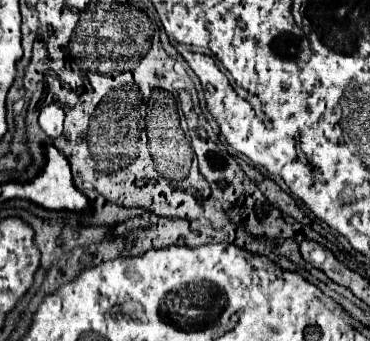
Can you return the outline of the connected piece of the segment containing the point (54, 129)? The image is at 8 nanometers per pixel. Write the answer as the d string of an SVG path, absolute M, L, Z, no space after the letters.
M52 104L40 109L38 122L50 139L58 139L62 135L64 118L64 110L60 106Z

